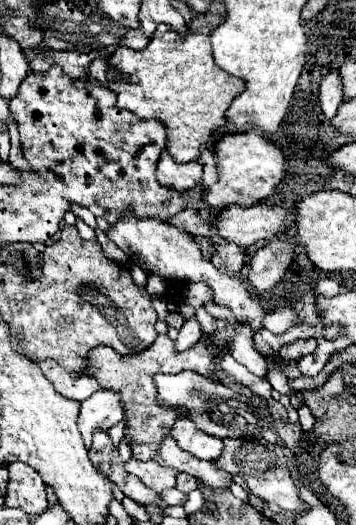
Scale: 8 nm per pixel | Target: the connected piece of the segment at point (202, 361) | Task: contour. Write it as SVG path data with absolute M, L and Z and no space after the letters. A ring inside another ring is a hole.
M160 334L156 338L156 342L146 348L146 352L138 352L138 354L132 354L132 356L122 356L118 352L114 352L110 346L98 346L94 350L90 350L90 356L88 356L90 364L86 364L86 368L82 372L76 372L76 376L80 374L88 374L88 376L94 376L100 384L102 384L102 390L114 390L120 394L120 400L122 400L122 408L124 408L124 418L126 418L126 430L124 430L124 440L128 440L130 444L140 444L140 442L160 442L162 436L168 436L170 430L172 430L172 424L176 422L176 418L180 418L180 414L174 410L174 408L162 408L158 404L158 398L156 398L156 386L152 382L152 376L156 372L182 372L182 370L194 370L198 374L204 374L204 376L212 376L214 372L214 362L216 358L206 350L206 344L200 340L196 346L192 346L190 350L186 352L176 352L174 350L174 342L168 338L168 334Z

